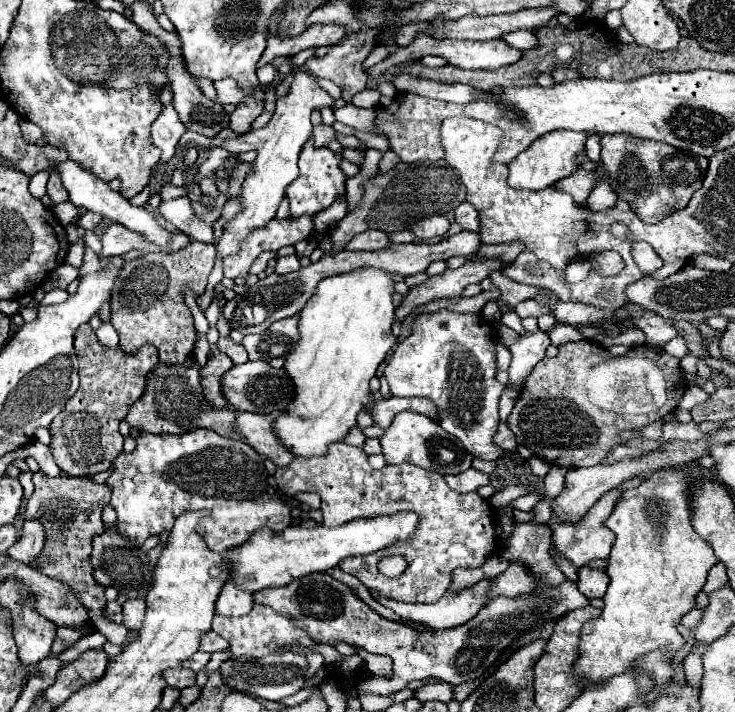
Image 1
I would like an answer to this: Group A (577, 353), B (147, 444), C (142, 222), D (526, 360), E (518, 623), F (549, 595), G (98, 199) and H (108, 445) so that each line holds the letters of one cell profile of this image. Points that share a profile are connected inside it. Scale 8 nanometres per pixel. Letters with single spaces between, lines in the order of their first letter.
A
B
C G
D
E F
H

